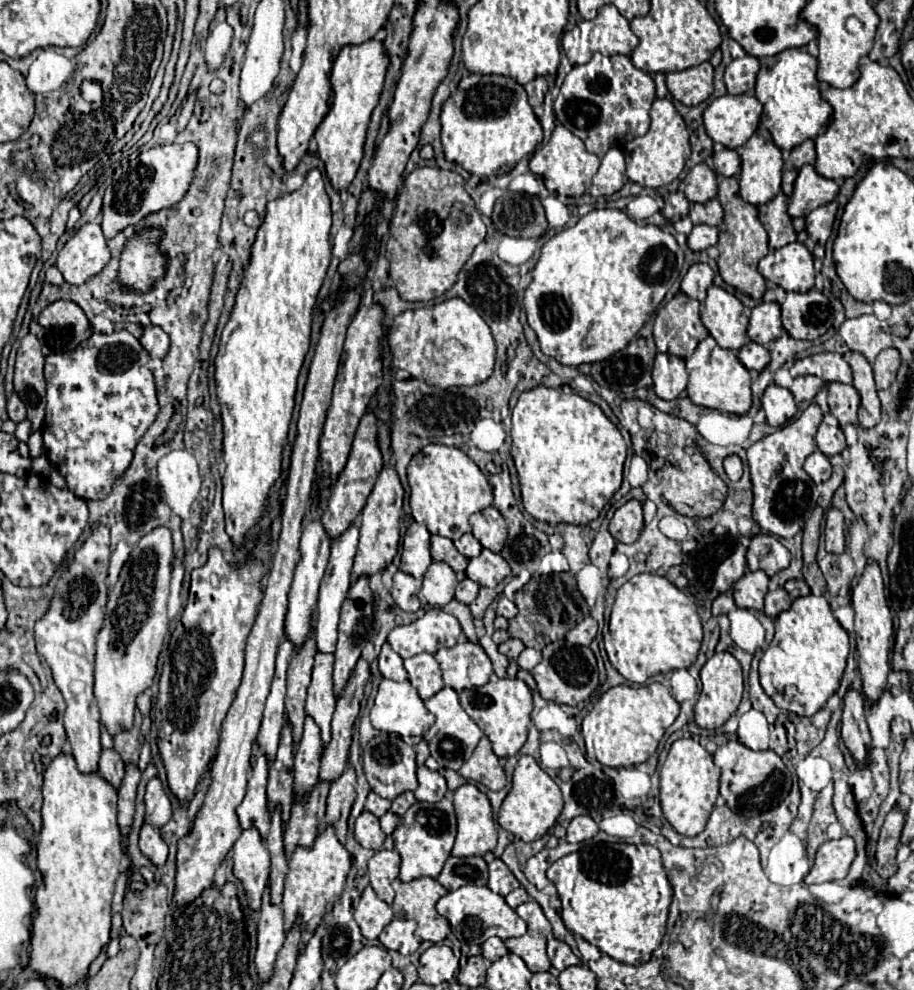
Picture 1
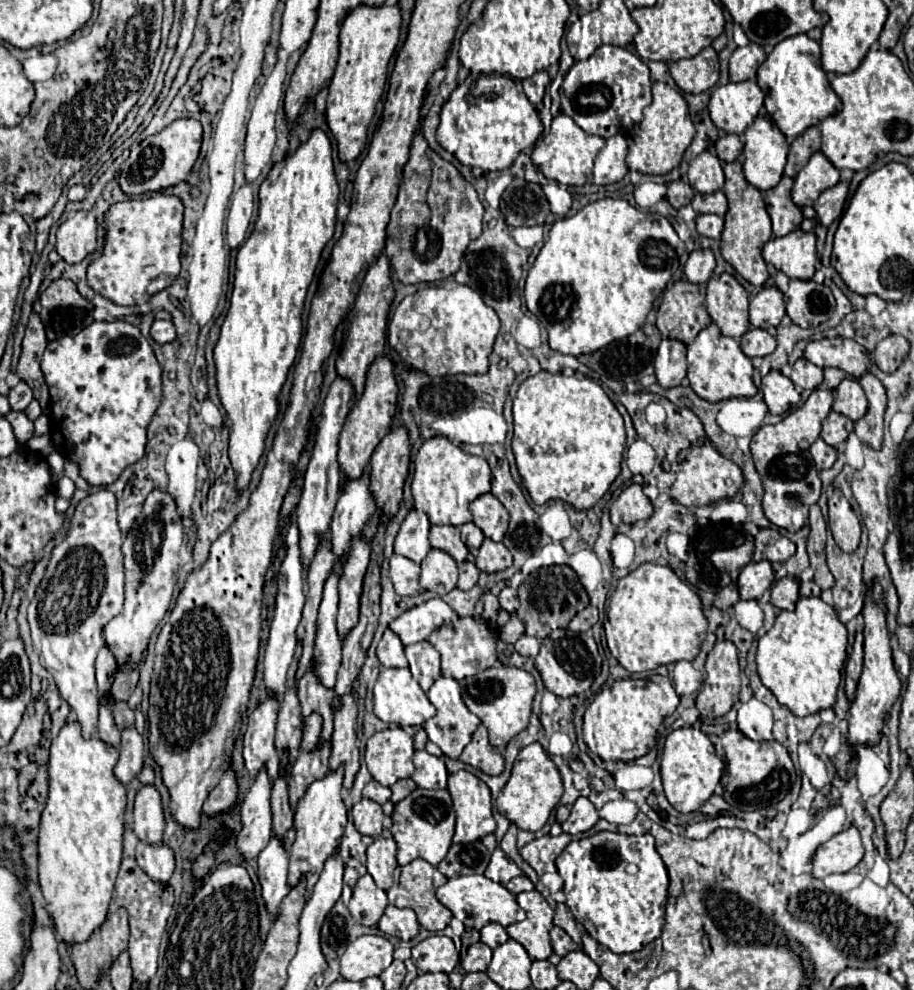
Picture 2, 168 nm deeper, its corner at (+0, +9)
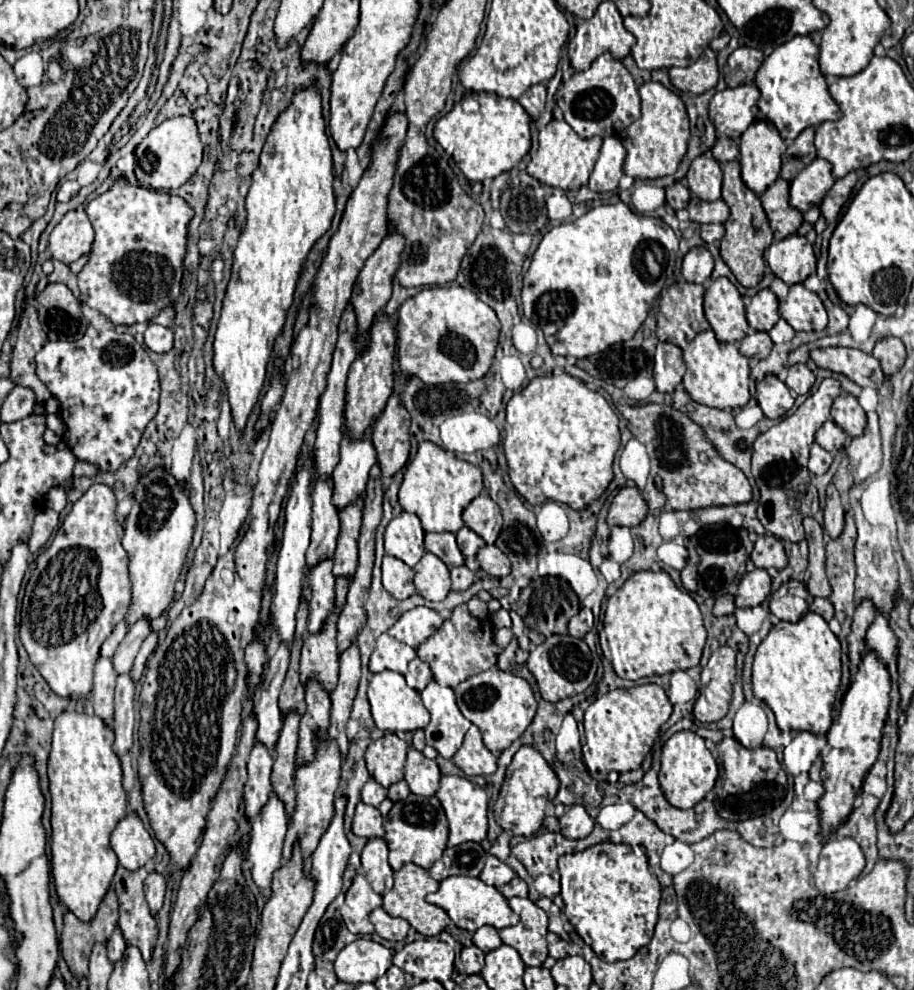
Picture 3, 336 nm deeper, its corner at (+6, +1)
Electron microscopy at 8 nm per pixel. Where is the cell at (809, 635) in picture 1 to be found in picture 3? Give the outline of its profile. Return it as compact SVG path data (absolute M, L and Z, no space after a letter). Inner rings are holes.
M807 611L797 623L779 621L761 641L753 661L753 695L763 699L775 713L781 731L805 729L827 733L835 693L841 679L841 645L827 621Z

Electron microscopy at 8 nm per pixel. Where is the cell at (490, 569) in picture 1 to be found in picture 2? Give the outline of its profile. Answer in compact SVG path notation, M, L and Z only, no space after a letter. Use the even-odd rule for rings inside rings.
M485 539L483 545L477 551L475 565L485 573L497 573L513 565L513 555L503 543L495 543L491 539Z

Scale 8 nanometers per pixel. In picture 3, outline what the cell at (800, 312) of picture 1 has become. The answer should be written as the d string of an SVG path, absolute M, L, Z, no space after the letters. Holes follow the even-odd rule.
M801 283L793 285L787 297L779 301L779 313L795 331L821 331L827 325L821 299Z

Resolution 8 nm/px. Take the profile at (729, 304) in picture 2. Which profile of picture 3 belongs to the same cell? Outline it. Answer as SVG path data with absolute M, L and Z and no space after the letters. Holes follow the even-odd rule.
M719 277L705 291L705 317L721 343L737 343L749 331L741 293L727 277Z

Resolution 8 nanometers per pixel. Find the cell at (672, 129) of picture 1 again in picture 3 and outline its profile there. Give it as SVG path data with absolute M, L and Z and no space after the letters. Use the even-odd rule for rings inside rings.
M643 83L639 87L641 95L641 117L631 123L621 135L623 147L627 149L627 157L623 163L623 171L633 179L659 179L665 175L673 175L687 151L689 141L689 117L679 95L663 87L661 83Z

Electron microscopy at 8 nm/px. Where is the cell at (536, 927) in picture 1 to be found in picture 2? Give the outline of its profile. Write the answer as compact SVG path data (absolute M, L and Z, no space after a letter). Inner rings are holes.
M535 889L529 893L519 893L517 903L525 909L527 917L525 917L525 921L513 923L507 927L509 937L519 941L527 949L527 953L533 961L547 959L553 953L551 939L549 939L549 931L553 927L551 905Z

